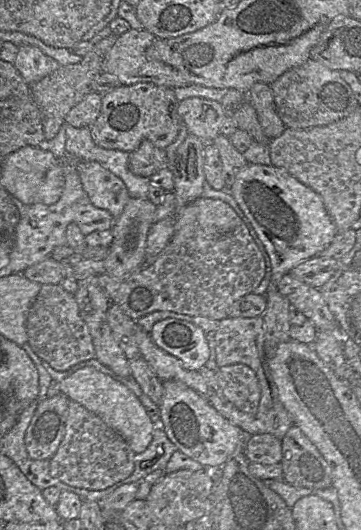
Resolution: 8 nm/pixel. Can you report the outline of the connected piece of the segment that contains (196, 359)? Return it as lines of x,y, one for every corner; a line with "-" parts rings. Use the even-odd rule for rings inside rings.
163,319
154,324
150,335
159,347
179,359
187,370
200,371
209,359
207,335
192,322

